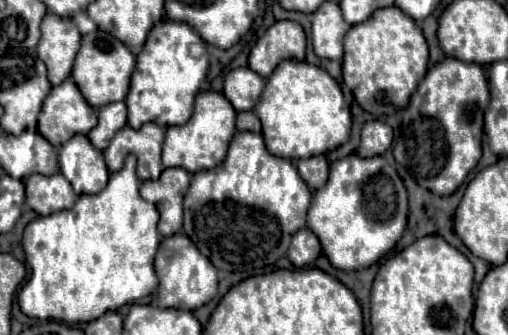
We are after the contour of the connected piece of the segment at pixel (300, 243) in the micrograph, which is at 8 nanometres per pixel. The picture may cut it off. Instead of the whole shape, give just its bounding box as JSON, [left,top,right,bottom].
[287,228,321,268]

